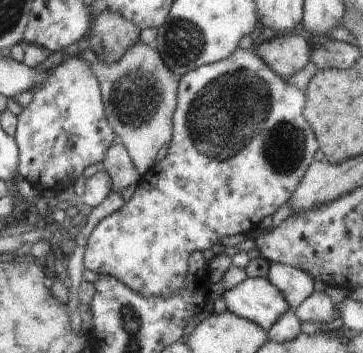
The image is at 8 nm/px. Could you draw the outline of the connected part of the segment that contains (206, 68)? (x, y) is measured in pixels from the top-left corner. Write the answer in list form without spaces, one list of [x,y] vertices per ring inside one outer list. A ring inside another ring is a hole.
[[[237,47],[227,58],[223,60],[199,66],[195,70],[186,72],[178,80],[177,104],[172,116],[172,139],[169,142],[167,155],[161,162],[155,162],[152,168],[141,175],[135,193],[115,213],[110,214],[95,226],[88,239],[84,253],[84,268],[93,270],[100,275],[111,275],[131,290],[142,294],[144,297],[169,297],[184,287],[188,273],[188,258],[191,253],[211,249],[219,243],[224,236],[235,234],[249,234],[259,227],[263,218],[271,216],[280,206],[289,202],[294,190],[302,181],[308,166],[313,162],[313,156],[317,152],[317,140],[313,136],[313,130],[303,118],[303,106],[305,106],[305,93],[292,85],[287,79],[280,77],[270,66],[256,53],[255,49],[242,49]]]

